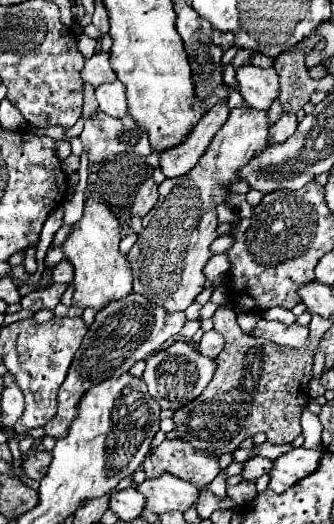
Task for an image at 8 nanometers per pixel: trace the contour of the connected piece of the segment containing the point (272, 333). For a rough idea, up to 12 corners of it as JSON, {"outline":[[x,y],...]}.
{"outline":[[258,321],[254,337],[286,347],[310,347],[310,329],[298,323]]}

